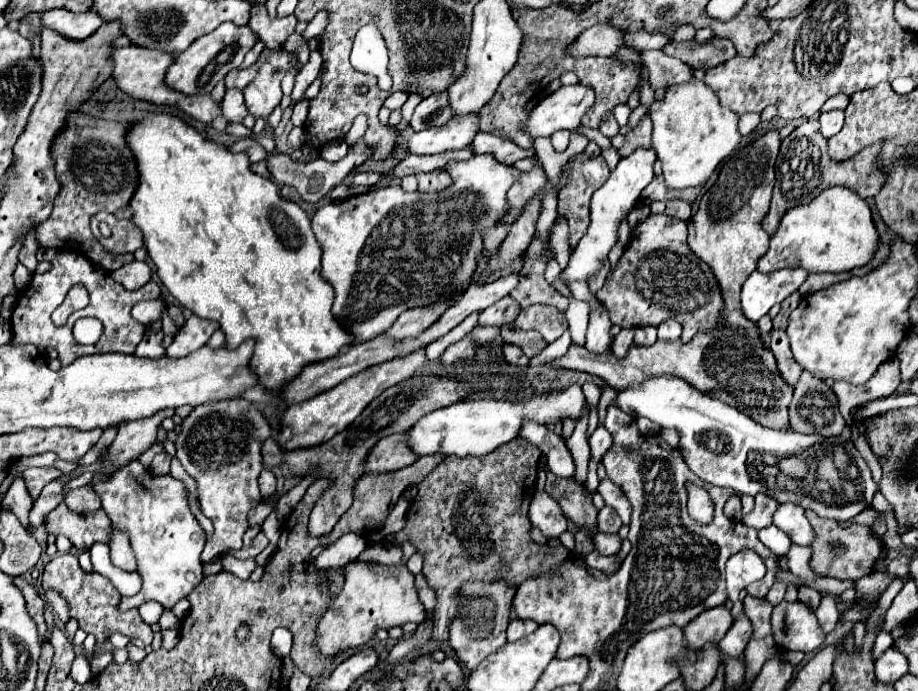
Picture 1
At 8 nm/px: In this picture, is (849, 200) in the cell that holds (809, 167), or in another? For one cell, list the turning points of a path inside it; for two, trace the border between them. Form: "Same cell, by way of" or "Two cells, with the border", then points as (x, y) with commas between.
Two cells, with the border (795, 207), (813, 202), (814, 198), (817, 198), (824, 190), (829, 190), (834, 186), (845, 186), (850, 190), (855, 190), (862, 198), (867, 199)

